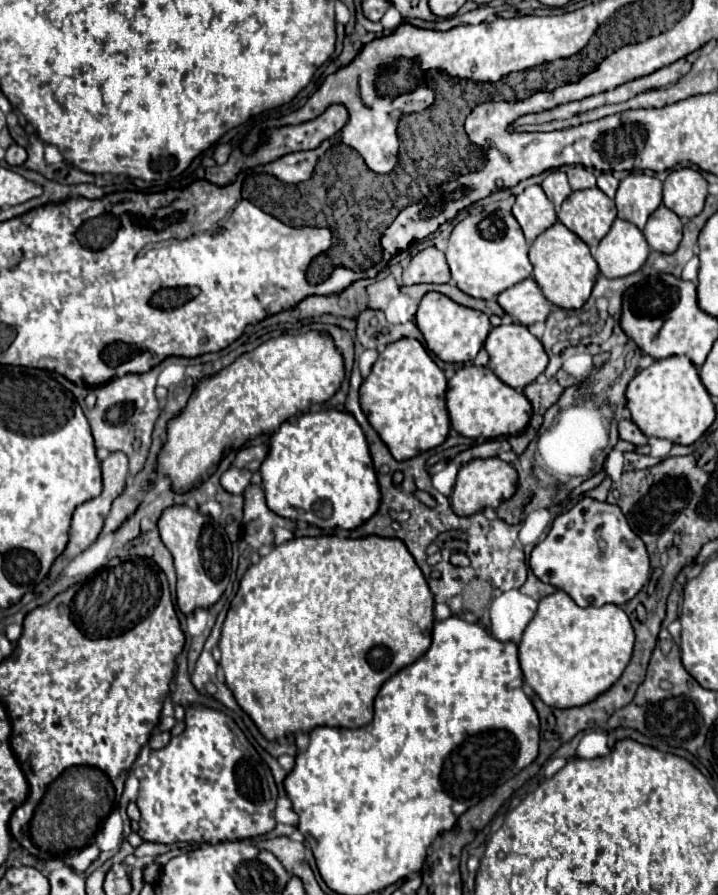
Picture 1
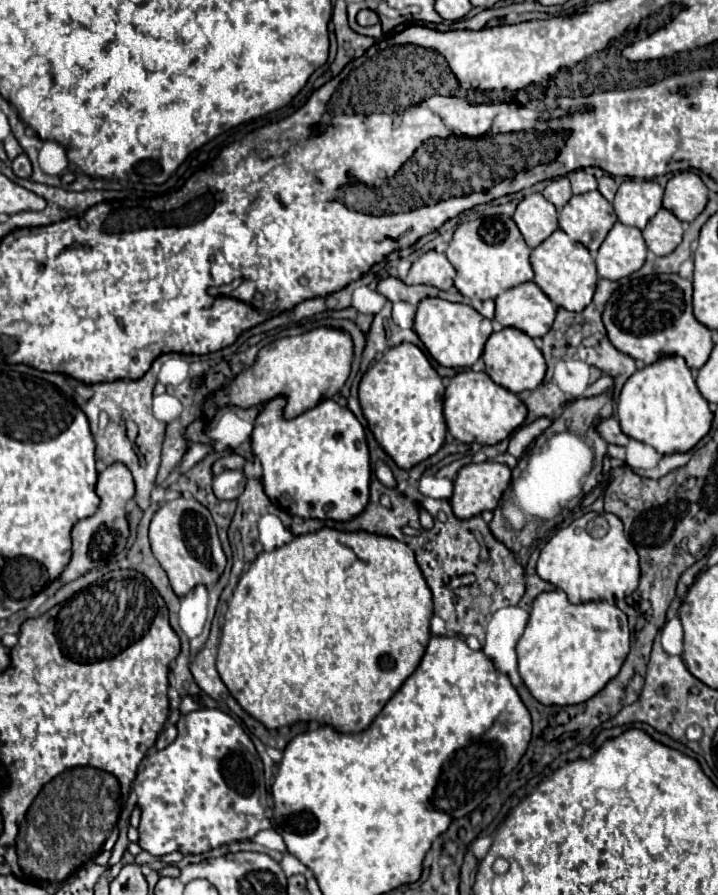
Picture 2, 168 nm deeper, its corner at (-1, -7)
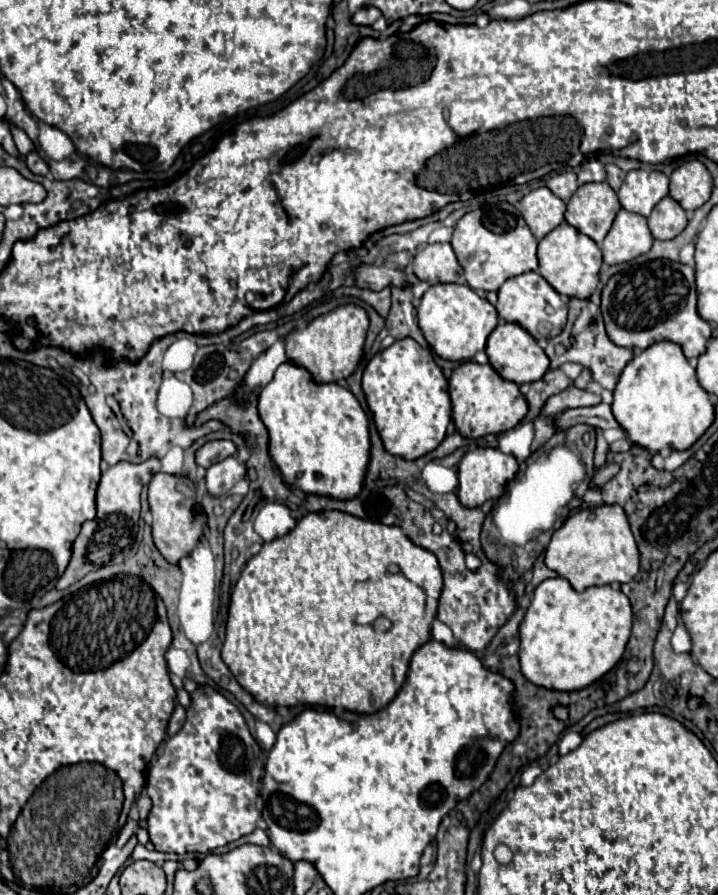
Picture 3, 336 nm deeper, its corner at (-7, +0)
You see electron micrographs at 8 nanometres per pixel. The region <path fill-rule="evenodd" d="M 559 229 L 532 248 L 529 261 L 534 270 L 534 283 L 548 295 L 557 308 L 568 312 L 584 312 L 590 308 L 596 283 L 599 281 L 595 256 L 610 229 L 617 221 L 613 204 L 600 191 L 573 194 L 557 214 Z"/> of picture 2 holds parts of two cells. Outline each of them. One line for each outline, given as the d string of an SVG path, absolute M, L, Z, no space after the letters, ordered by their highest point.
M600 191L573 194L557 214L559 229L573 241L582 243L597 256L602 242L617 221L613 204Z
M562 229L554 231L538 247L532 248L529 261L534 270L534 283L548 295L557 308L568 312L584 312L590 308L596 283L599 281L595 258L582 243L573 241Z

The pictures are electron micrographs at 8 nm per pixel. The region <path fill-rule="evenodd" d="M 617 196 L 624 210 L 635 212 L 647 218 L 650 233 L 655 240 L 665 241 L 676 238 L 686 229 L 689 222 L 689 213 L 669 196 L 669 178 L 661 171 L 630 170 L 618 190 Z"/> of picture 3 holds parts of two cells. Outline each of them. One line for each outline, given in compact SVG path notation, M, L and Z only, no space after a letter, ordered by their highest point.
M630 170L617 196L624 210L648 218L656 204L669 196L669 178L661 171Z
M671 196L662 198L652 209L647 224L655 240L672 240L686 229L689 213L672 199Z

